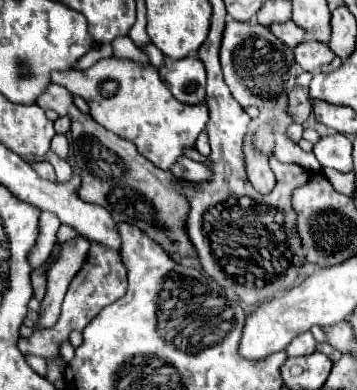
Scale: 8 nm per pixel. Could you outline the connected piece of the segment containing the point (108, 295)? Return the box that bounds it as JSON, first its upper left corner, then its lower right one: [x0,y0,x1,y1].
[18,244,126,360]

